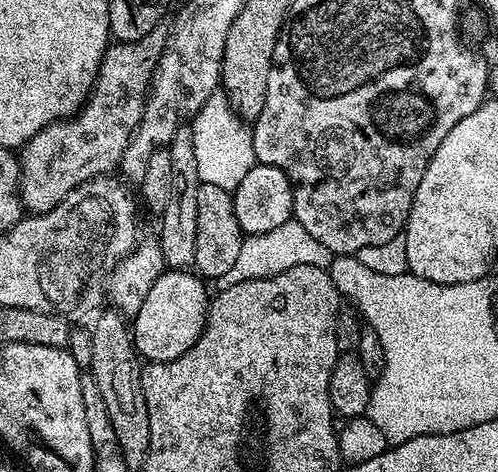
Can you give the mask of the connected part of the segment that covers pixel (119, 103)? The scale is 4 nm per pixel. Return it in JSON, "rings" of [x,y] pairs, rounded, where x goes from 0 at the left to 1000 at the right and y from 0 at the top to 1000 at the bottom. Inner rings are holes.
{"rings":[[[319,53],[281,87],[231,89],[215,100],[189,174],[189,191],[181,195],[181,208],[165,220],[165,233],[139,252],[98,261],[88,275],[72,282],[72,290],[44,305],[36,328],[36,413],[44,422],[46,441],[58,453],[86,456],[96,443],[112,443],[112,434],[120,434],[120,426],[129,426],[129,417],[137,417],[145,400],[181,379],[219,373],[227,364],[221,360],[227,354],[231,360],[243,347],[249,316],[257,316],[257,299],[269,288],[269,278],[285,254],[293,197],[301,191],[309,148],[329,112],[329,95],[339,76],[339,55]]]}

